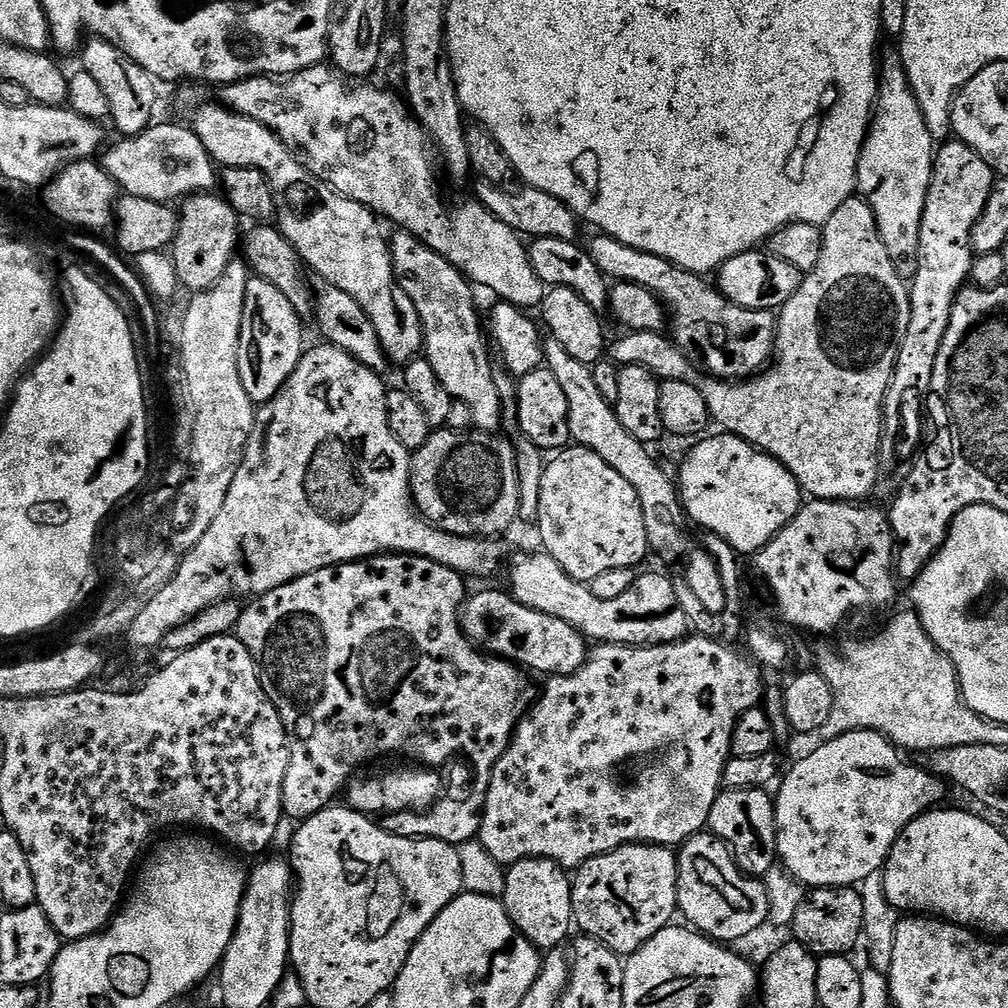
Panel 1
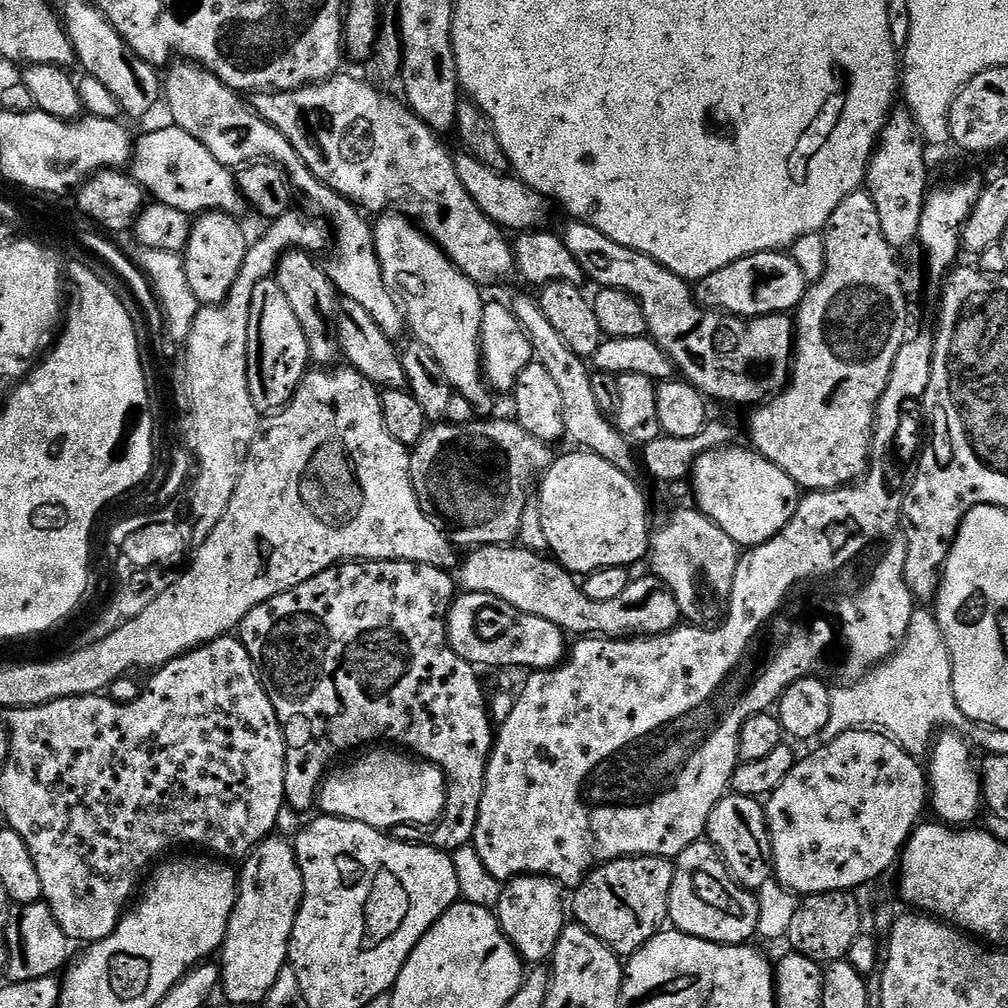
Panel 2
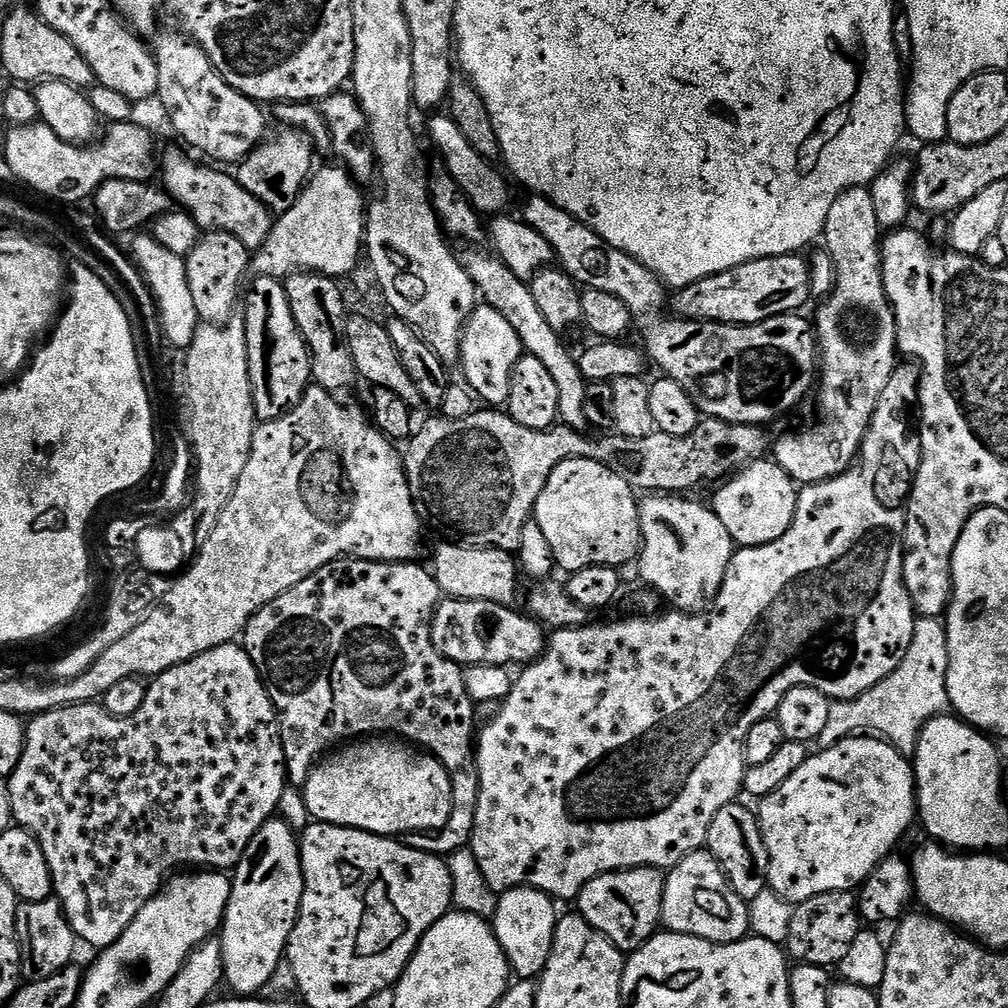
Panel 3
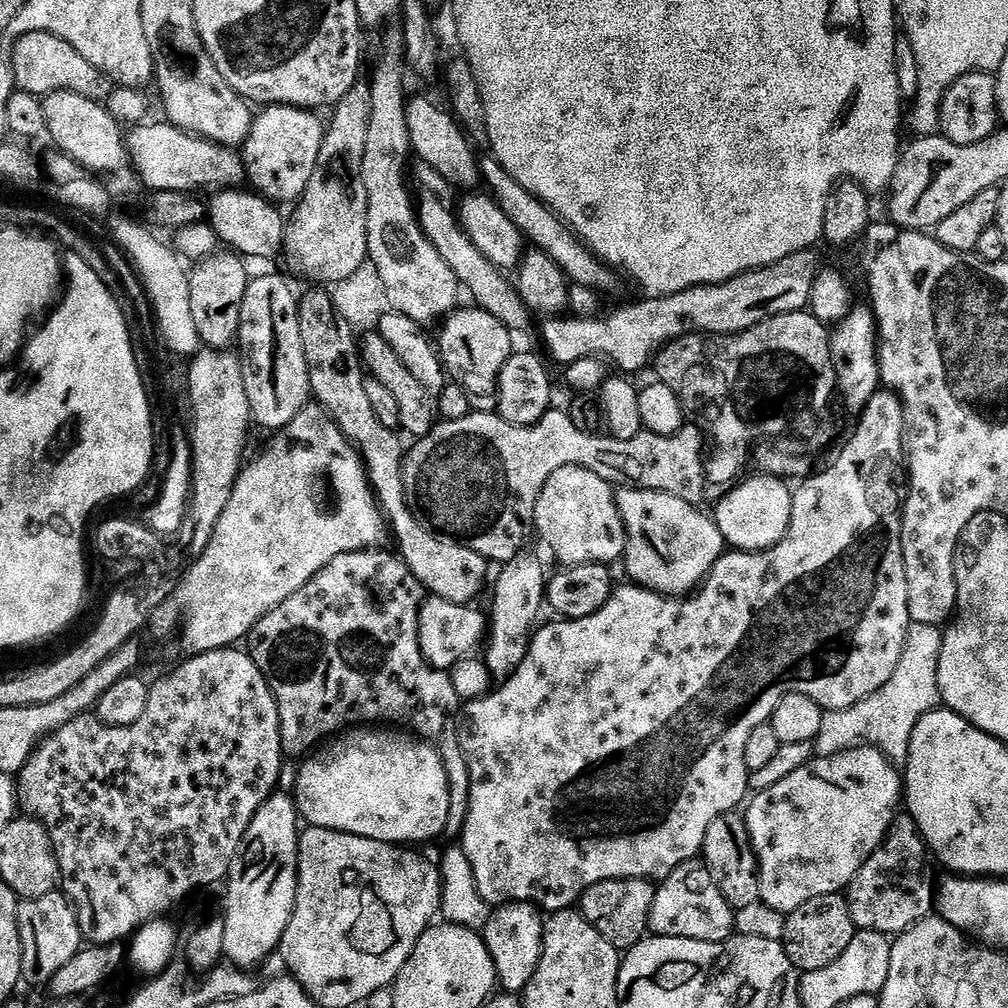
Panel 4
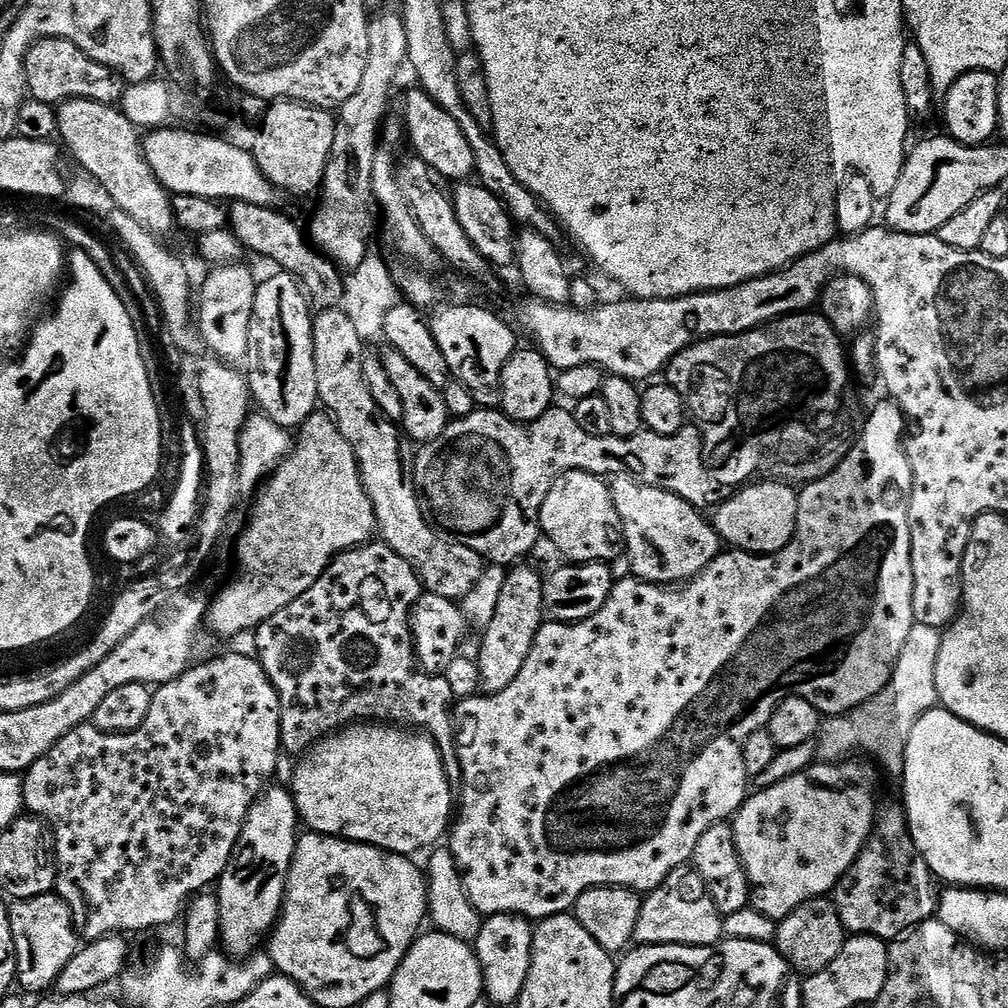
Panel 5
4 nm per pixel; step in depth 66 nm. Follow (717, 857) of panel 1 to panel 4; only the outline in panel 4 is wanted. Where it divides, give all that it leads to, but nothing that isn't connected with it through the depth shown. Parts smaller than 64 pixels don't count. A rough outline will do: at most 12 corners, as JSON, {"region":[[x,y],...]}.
{"region":[[711,871],[665,876],[652,903],[658,936],[723,942],[734,909]]}

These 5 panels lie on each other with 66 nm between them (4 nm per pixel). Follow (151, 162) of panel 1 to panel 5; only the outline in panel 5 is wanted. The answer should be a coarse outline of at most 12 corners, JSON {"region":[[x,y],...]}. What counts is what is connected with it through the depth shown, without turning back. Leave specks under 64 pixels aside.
{"region":[[233,201],[249,253],[296,277],[317,307],[339,305],[339,267],[275,207]]}

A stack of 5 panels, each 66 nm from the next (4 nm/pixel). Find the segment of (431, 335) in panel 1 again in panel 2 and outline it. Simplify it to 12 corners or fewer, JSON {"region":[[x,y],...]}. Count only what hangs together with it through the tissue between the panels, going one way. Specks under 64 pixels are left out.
{"region":[[407,216],[372,230],[385,286],[455,395],[490,407],[475,280]]}

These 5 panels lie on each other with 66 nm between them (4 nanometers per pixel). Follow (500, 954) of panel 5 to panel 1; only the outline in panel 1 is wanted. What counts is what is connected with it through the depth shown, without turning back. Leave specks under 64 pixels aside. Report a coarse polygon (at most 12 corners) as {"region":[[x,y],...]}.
{"region":[[519,860],[503,894],[514,926],[551,950],[573,931],[572,880]]}

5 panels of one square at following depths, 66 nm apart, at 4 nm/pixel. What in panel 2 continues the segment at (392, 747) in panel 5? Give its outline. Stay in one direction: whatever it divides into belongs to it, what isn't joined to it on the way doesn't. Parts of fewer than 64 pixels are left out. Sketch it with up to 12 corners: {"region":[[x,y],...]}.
{"region":[[388,746],[333,767],[323,815],[431,826],[446,773]]}

